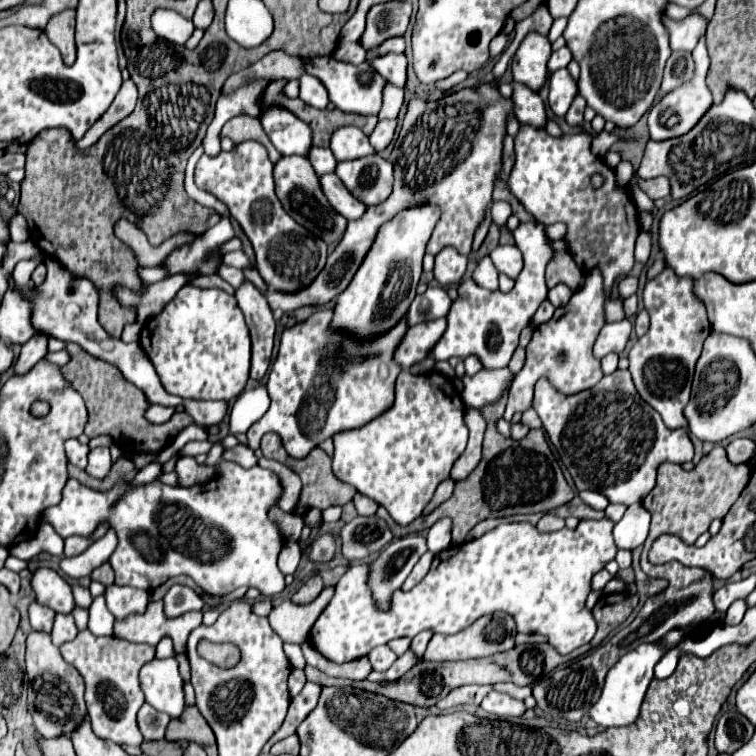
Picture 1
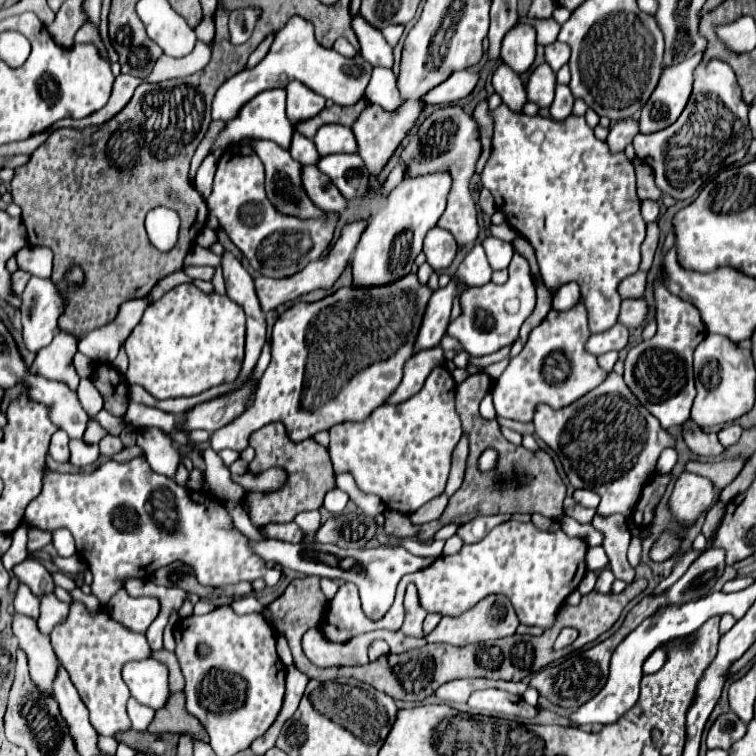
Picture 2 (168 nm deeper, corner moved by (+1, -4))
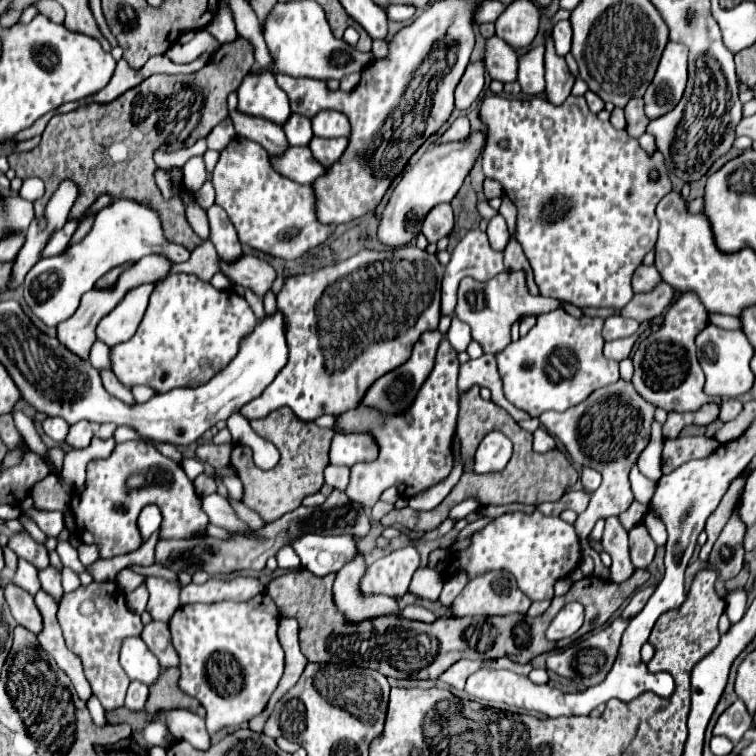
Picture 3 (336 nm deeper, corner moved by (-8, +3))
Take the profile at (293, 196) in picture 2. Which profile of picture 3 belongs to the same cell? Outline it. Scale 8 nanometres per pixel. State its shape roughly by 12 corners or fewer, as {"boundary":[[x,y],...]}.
{"boundary":[[231,112],[237,136],[261,144],[271,156],[289,148],[283,128],[265,118]]}

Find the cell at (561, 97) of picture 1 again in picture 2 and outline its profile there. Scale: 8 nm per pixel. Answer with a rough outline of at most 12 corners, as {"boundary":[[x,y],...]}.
{"boundary":[[546,63],[526,81],[528,101],[548,107],[554,99],[556,73]]}

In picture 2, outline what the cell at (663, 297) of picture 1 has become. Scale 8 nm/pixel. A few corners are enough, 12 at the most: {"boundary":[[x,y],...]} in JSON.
{"boundary":[[662,279],[624,381],[664,429],[690,417],[706,327]]}

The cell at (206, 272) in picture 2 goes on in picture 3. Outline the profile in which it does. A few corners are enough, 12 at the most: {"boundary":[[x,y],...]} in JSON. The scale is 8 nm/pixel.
{"boundary":[[115,200],[89,236],[23,282],[45,326],[75,314],[105,272],[147,254],[187,262],[155,210]]}

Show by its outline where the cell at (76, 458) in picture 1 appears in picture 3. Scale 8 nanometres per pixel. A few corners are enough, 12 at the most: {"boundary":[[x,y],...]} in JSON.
{"boundary":[[47,418],[41,426],[57,444],[65,444],[69,424]]}

